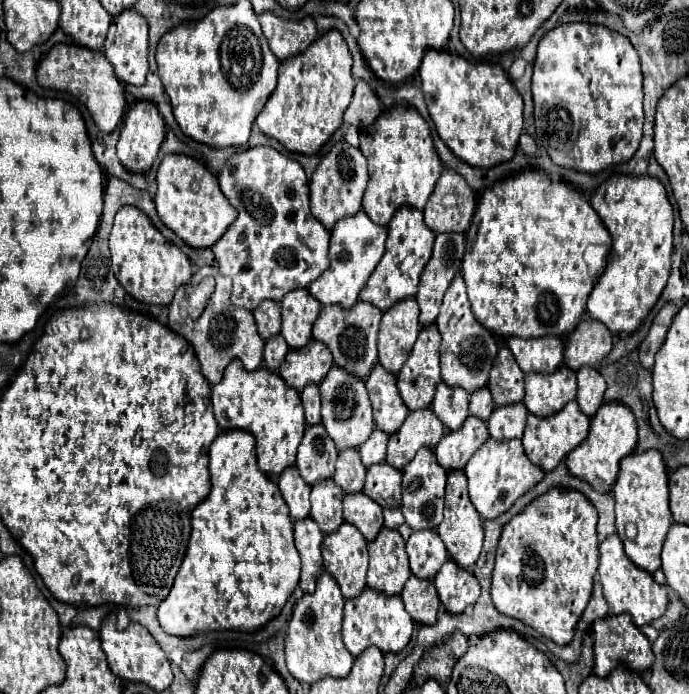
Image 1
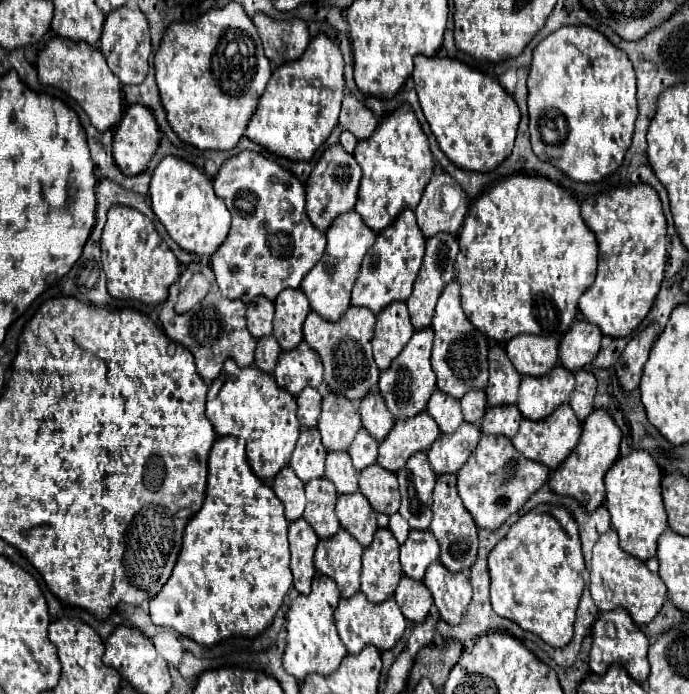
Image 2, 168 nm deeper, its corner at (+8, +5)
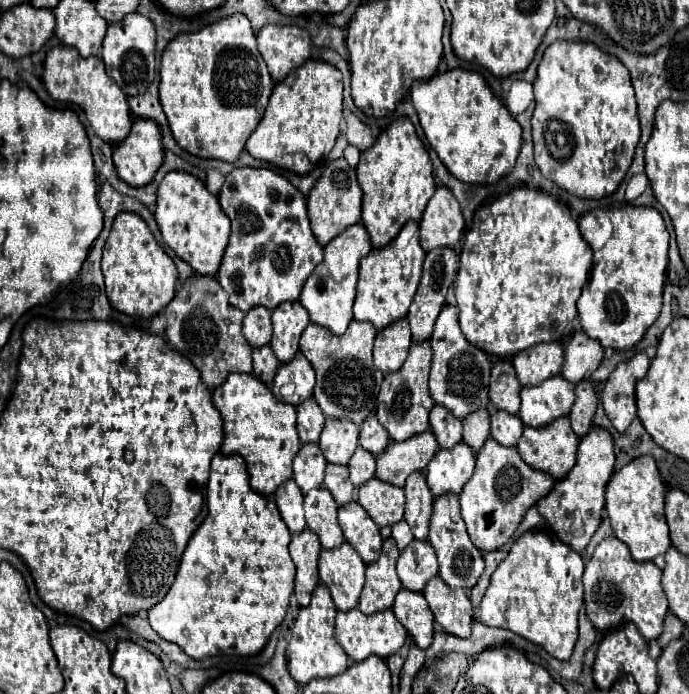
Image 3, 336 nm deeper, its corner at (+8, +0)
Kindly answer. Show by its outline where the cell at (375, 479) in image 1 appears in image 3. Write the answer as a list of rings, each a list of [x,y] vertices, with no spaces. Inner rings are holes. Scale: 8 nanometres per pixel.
[[[372,477],[358,491],[358,503],[368,511],[378,527],[390,527],[402,519],[404,493],[402,487]]]

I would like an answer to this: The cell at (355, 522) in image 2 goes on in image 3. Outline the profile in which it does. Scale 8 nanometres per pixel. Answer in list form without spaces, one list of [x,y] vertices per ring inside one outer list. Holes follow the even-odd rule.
[[[358,501],[342,505],[338,509],[338,521],[346,541],[360,553],[366,563],[372,563],[380,557],[380,529]]]

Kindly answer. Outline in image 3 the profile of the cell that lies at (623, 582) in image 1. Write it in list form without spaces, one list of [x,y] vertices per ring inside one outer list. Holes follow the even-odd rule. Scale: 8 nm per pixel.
[[[616,537],[604,539],[584,569],[584,601],[590,621],[600,631],[610,631],[620,623],[632,621],[646,641],[658,639],[668,611],[668,601],[660,585],[662,571],[652,561],[634,561],[626,543]]]

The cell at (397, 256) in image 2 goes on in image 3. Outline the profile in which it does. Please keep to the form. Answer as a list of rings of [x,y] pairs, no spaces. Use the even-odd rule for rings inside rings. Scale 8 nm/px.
[[[408,221],[402,231],[392,239],[392,243],[372,249],[360,261],[358,273],[358,291],[354,301],[354,319],[356,321],[370,321],[376,329],[384,329],[388,323],[406,317],[408,307],[416,295],[416,287],[420,283],[422,263],[426,251],[420,247],[418,239],[418,223]]]

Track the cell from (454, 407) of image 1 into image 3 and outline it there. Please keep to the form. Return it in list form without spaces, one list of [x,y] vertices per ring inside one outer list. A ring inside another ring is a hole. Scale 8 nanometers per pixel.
[[[434,405],[430,411],[430,429],[434,431],[438,445],[444,449],[452,449],[462,441],[462,421],[456,419],[446,407]]]

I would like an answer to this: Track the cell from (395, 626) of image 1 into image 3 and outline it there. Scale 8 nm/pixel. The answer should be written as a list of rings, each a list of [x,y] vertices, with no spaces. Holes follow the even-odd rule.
[[[350,609],[350,611],[338,611],[336,615],[336,639],[352,661],[364,661],[368,655],[380,655],[382,659],[386,659],[404,645],[406,635],[408,633],[404,625],[396,619],[392,609],[374,615],[364,615],[360,609]]]

